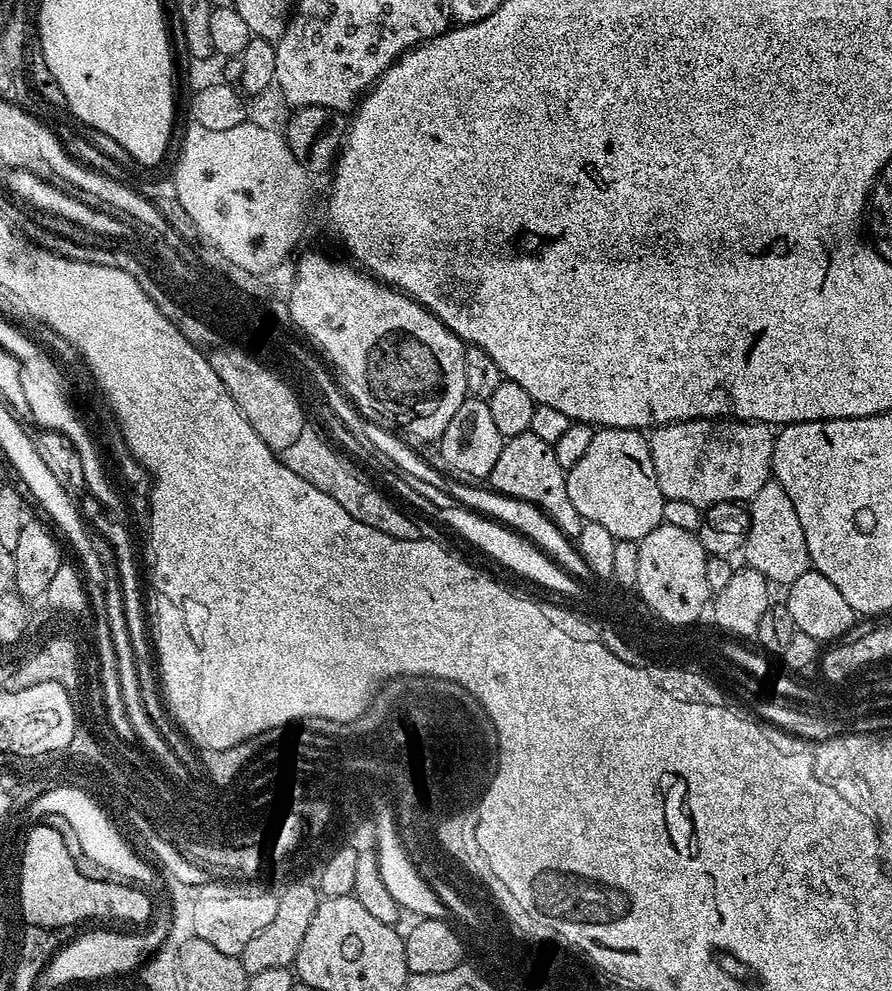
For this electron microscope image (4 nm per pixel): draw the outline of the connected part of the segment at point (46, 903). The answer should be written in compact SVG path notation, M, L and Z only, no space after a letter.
M36 822L32 826L34 830L31 840L28 840L27 859L24 860L24 911L32 921L39 921L41 927L53 929L67 924L76 926L80 924L79 920L92 920L95 916L109 916L112 920L129 920L132 924L143 925L153 915L154 900L148 897L145 889L128 882L115 884L86 878L78 866L74 866L74 858L70 856L70 850L66 848L66 842L58 830L46 822Z

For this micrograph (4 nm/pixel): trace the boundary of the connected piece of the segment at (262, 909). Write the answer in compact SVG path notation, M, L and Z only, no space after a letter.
M209 882L195 889L196 897L192 900L192 932L202 942L210 942L214 950L222 950L222 954L239 956L240 952L258 934L274 919L274 913L278 910L278 895L275 891L267 892L264 888L255 888L252 884L216 884Z

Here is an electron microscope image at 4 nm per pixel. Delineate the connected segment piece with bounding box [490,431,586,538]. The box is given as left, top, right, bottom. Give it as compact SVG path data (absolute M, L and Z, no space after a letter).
M526 431L505 439L502 454L498 454L498 462L494 462L490 484L502 495L525 500L539 507L569 538L575 538L586 523L578 510L574 510L574 502L570 502L566 494L566 469L558 466L552 445L542 442L538 434Z

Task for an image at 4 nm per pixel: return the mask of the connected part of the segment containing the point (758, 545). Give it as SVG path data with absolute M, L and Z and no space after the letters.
M776 479L766 482L758 494L750 501L752 521L748 534L744 537L742 556L745 556L747 567L758 570L773 585L787 586L810 570L808 551L806 550L806 534L802 534L802 522L798 522L798 514L794 514L794 502L782 490Z

